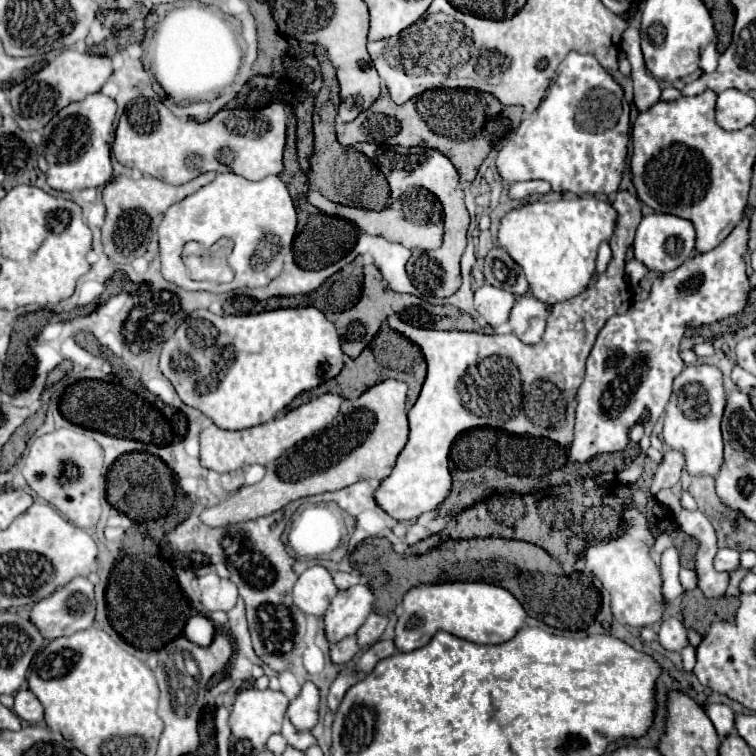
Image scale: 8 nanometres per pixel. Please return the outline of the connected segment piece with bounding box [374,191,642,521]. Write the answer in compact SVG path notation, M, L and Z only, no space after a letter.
M618 191L612 207L618 213L610 239L612 261L592 287L552 307L546 333L536 345L524 345L514 333L480 335L464 331L422 331L400 321L396 315L388 317L390 329L408 337L422 349L428 375L416 405L408 411L408 443L404 451L400 451L392 473L374 491L374 501L384 513L396 521L412 521L426 511L434 511L446 499L452 487L448 471L450 445L454 437L466 429L492 427L512 435L546 437L562 447L572 443L576 391L584 377L586 357L604 323L612 315L628 311L632 299L628 283L624 281L624 255L642 219L640 201L628 191Z

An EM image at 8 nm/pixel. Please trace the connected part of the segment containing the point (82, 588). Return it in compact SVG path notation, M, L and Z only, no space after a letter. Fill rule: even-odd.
M76 577L66 587L54 591L50 597L34 603L34 607L30 611L30 621L38 627L40 635L44 635L44 639L52 641L56 637L72 635L76 631L88 629L94 623L94 615L96 615L94 585L86 577Z

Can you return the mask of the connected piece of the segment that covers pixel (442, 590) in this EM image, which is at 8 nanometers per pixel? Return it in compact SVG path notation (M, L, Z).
M472 581L418 585L404 595L402 611L394 629L394 645L398 651L414 651L424 647L436 631L446 631L454 637L480 645L496 645L512 639L524 625L524 619L526 611L518 599L498 585Z

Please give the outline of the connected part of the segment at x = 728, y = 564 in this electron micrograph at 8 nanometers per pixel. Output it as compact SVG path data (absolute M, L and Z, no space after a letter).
M718 549L716 557L714 557L714 569L716 571L734 571L738 569L740 563L740 553L736 549Z

